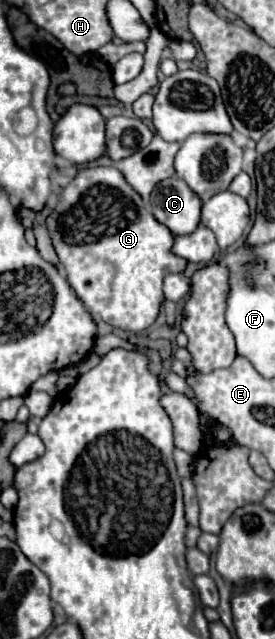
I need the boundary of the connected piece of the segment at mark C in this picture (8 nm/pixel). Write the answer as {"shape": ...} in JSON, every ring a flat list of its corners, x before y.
{"shape":[[178,176,166,178,158,186,154,186,150,204,154,218,170,228,174,236,192,234,200,222,198,216,202,202]]}

